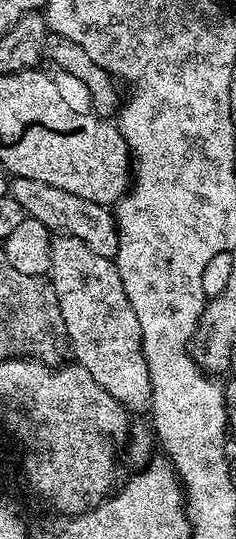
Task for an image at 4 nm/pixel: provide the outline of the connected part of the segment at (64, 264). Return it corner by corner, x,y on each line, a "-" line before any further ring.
63,233
53,239
50,247
48,278
54,284
73,361
83,366
119,406
127,411
149,411
150,377
142,355
140,322
132,312
132,304
128,304
117,265
78,238

